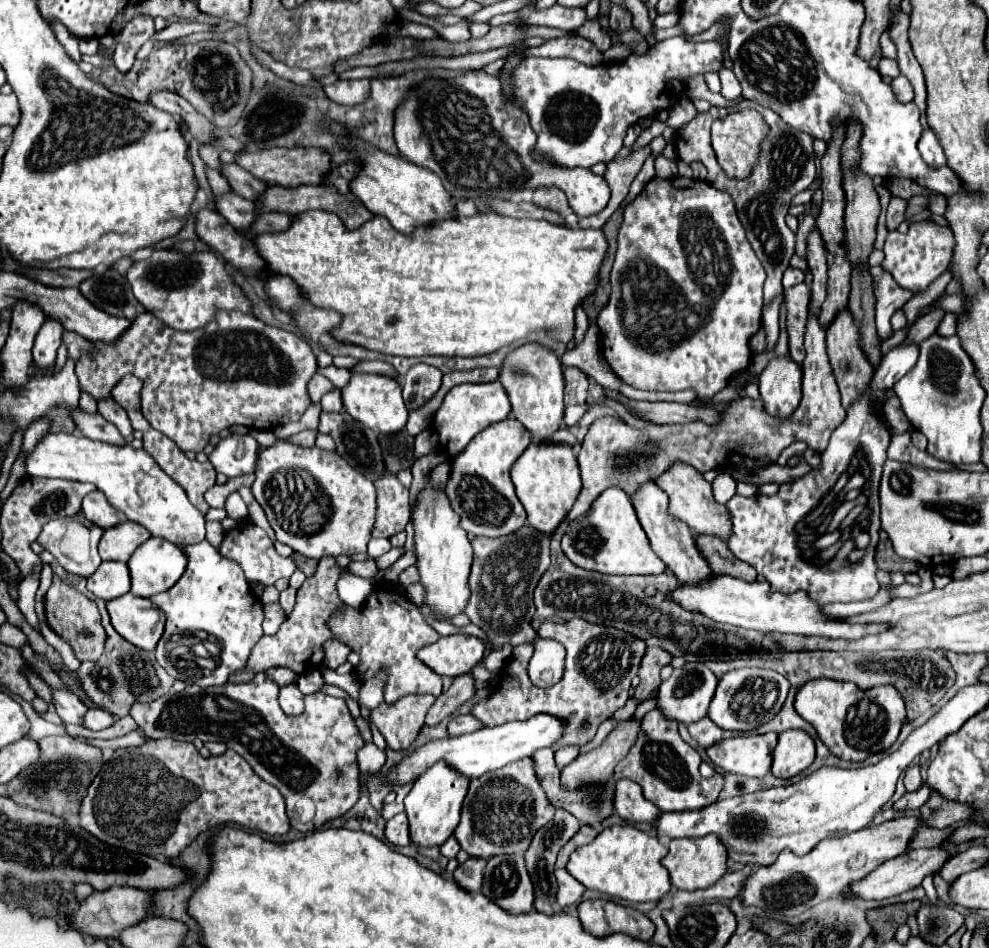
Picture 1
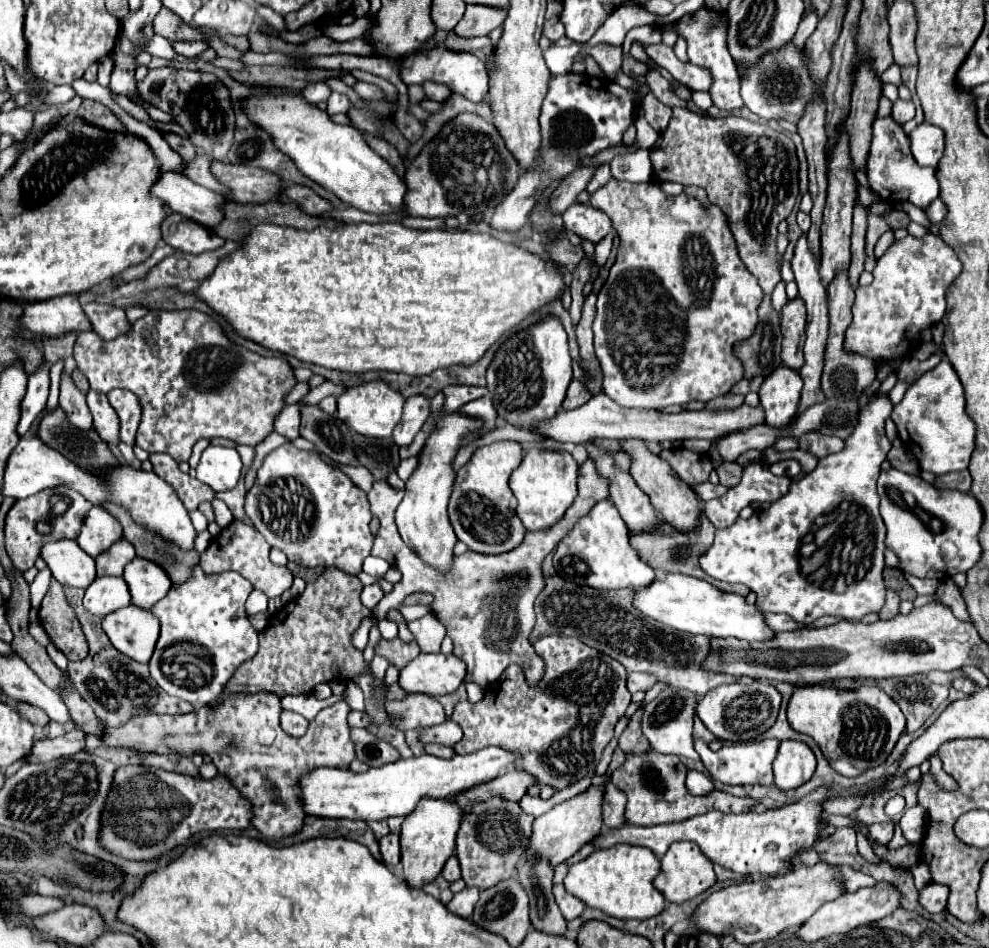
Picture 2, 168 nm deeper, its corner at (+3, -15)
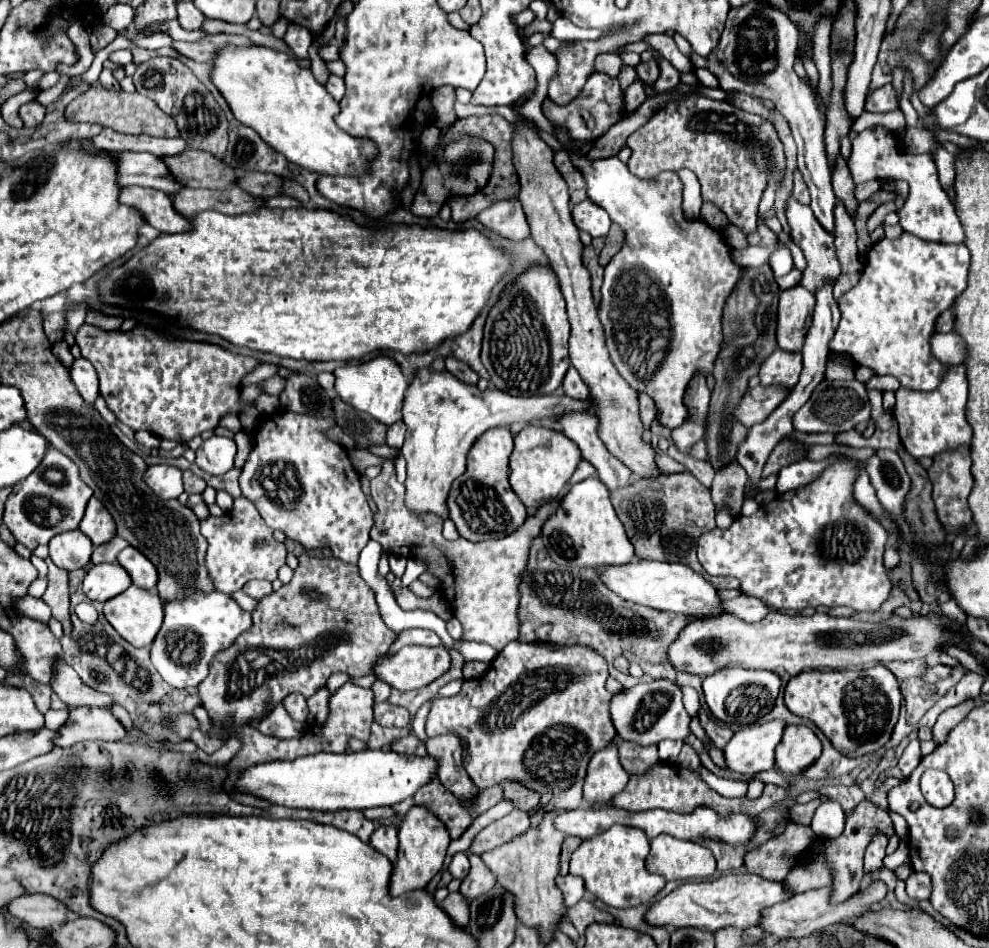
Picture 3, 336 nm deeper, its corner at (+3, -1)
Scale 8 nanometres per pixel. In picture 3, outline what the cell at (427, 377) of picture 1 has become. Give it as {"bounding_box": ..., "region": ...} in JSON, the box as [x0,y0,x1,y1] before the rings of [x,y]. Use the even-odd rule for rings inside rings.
{"bounding_box":[387,421,407,449],"region":[[[403,421],[391,425],[391,427],[387,429],[387,445],[393,447],[393,449],[401,449],[401,445],[403,445],[405,440],[405,429],[407,429],[407,427],[405,427]]]}

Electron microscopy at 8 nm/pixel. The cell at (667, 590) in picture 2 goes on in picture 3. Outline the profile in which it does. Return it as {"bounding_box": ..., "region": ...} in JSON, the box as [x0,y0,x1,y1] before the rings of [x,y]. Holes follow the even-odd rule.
{"bounding_box":[599,559,721,615],"region":[[[633,559],[627,565],[609,565],[599,569],[599,579],[611,589],[615,595],[625,601],[645,605],[659,611],[671,611],[681,615],[721,615],[721,601],[717,597],[715,587],[697,575],[691,567],[681,563],[665,563],[665,561],[639,561]]]}

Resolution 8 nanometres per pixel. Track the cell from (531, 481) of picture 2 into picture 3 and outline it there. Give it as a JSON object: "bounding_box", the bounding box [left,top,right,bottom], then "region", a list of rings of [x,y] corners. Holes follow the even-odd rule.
{"bounding_box":[509,425,581,509],"region":[[[525,425],[515,435],[515,449],[511,453],[511,463],[509,463],[509,483],[513,491],[519,495],[519,499],[525,503],[525,507],[537,509],[547,501],[559,497],[561,489],[571,479],[579,461],[581,461],[579,447],[571,439],[563,437],[563,433],[547,427]]]}

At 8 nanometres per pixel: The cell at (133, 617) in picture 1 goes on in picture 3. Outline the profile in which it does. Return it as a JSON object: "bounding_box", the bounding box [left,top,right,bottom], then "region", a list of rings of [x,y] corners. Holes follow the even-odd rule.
{"bounding_box":[105,585,163,647],"region":[[[135,585],[105,601],[105,619],[131,645],[149,647],[163,623],[163,601],[157,591],[145,591]]]}

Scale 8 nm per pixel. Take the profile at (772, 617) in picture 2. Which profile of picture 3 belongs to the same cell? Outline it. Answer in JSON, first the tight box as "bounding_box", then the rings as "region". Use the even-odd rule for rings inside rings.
{"bounding_box":[723,595,769,623],"region":[[[739,595],[731,601],[723,601],[723,605],[727,605],[727,615],[737,615],[739,619],[747,623],[761,621],[769,613],[763,601],[759,601],[757,597],[749,597],[749,595]]]}

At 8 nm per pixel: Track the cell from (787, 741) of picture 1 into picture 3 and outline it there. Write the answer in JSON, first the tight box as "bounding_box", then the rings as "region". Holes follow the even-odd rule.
{"bounding_box":[775,725,821,775],"region":[[[805,725],[785,727],[783,739],[775,749],[777,767],[785,775],[795,775],[813,765],[821,755],[819,737]]]}

